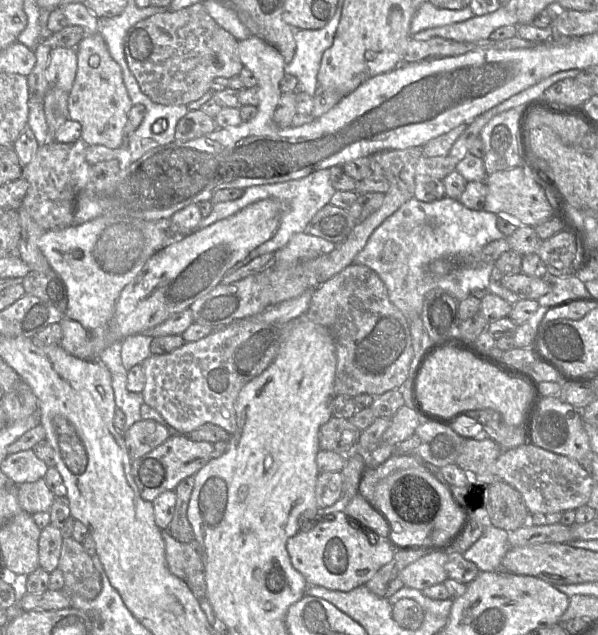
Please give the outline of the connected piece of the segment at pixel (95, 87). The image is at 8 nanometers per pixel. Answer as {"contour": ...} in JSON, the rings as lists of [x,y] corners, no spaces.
{"contour":[[[99,32],[85,35],[76,46],[76,55],[77,72],[68,98],[69,118],[82,125],[81,139],[87,145],[119,149],[123,145],[128,114],[133,107],[121,67],[111,57]]]}

